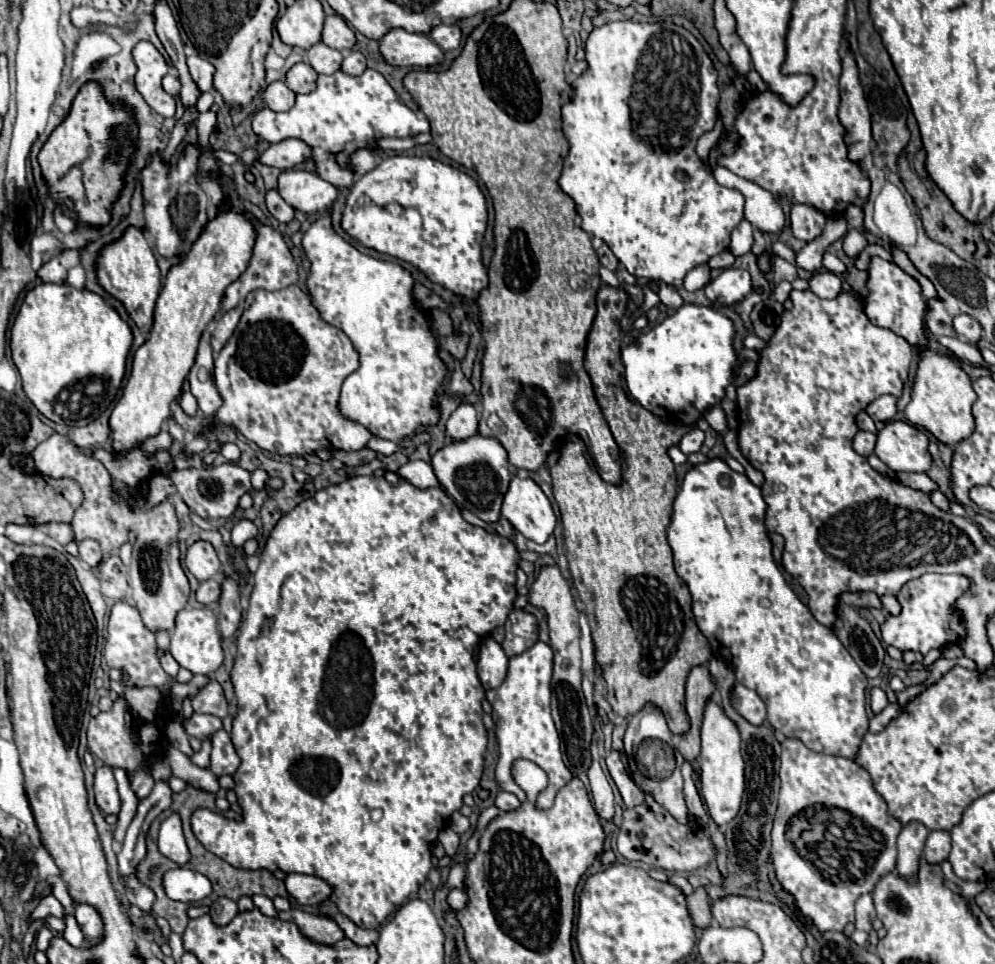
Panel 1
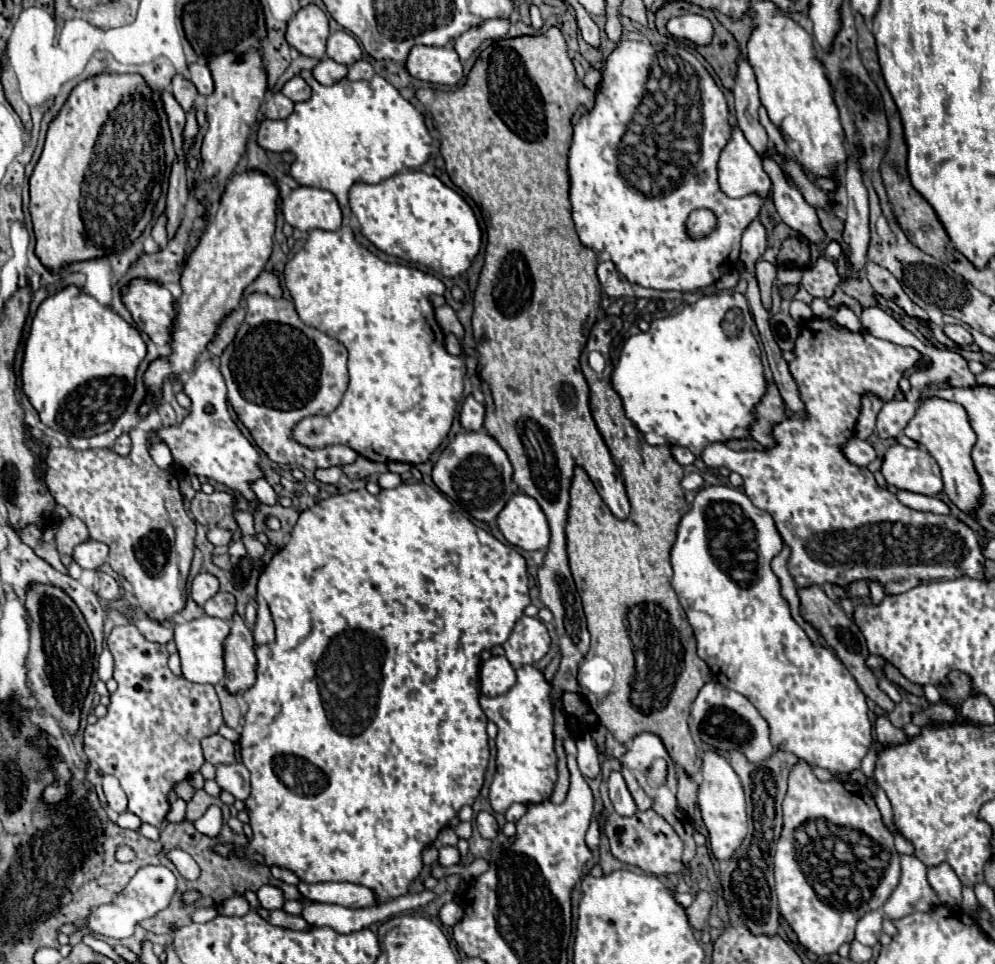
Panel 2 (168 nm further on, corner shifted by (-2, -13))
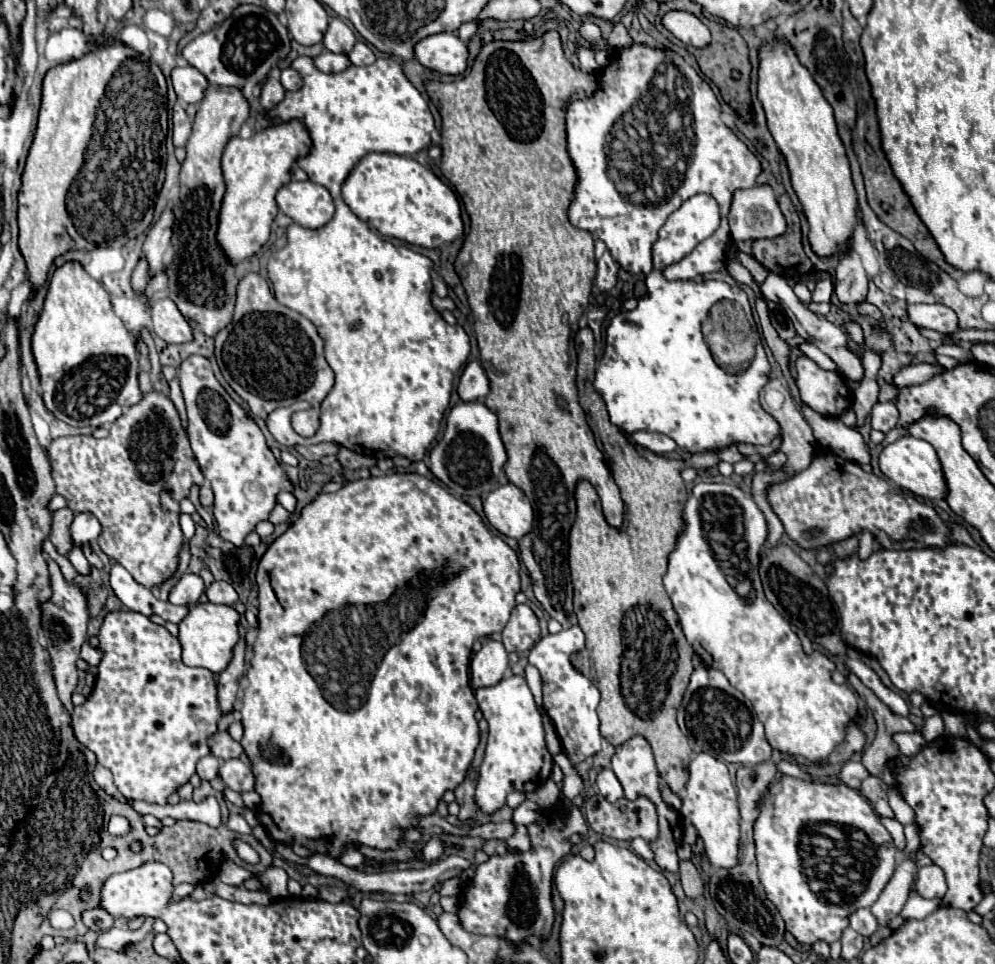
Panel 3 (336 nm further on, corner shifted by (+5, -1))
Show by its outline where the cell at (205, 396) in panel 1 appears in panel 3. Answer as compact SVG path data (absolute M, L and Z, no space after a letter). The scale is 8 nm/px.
M187 357L177 369L177 377L187 405L191 449L215 493L213 515L219 535L241 547L245 535L251 533L259 521L268 520L273 505L277 503L275 495L279 491L291 491L291 483L283 477L283 469L269 451L255 421L247 419L247 413L219 385L207 357Z

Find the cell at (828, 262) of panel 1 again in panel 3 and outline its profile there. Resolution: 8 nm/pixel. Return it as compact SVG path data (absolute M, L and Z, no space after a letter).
M890 381L884 382L879 391L878 402L895 400L899 390L900 389L894 386Z

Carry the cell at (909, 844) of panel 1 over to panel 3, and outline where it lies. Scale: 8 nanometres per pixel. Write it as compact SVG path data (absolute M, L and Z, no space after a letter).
M903 849L901 855L903 855L903 859L897 865L893 877L885 885L879 899L871 905L871 911L877 917L879 925L885 925L889 919L899 915L899 911L903 909L903 905L909 897L909 891L915 883L915 877L917 877L917 865L911 859L911 851Z

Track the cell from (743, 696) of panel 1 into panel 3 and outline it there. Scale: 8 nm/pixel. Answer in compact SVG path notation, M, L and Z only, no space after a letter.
M697 667L685 691L677 713L677 723L695 753L705 751L727 763L755 765L771 759L771 745L765 739L765 727L757 719L751 703L729 683L729 679L711 667Z

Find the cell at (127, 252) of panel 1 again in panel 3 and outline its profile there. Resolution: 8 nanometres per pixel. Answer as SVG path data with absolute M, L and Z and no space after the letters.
M169 297L151 303L151 319L153 333L167 343L185 343L193 337L189 323Z

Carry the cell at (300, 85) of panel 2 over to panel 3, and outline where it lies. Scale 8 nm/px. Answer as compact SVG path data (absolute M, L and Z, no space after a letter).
M287 67L287 69L281 71L281 85L283 85L287 91L297 91L297 89L303 85L303 81L301 81L301 75L299 75L295 69Z

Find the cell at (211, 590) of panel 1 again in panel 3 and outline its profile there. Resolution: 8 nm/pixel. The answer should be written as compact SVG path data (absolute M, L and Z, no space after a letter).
M215 581L205 589L205 595L211 603L221 603L221 605L235 605L237 603L237 591L225 583L225 581Z

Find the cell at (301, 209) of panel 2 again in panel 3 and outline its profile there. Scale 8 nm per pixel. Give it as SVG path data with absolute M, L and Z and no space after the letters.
M291 179L277 191L277 205L295 223L307 229L319 229L335 215L329 191L313 181Z

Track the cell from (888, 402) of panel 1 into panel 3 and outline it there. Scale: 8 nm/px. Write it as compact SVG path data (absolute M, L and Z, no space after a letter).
M893 401L887 403L877 403L871 411L871 427L887 433L889 429L899 425L899 411Z

